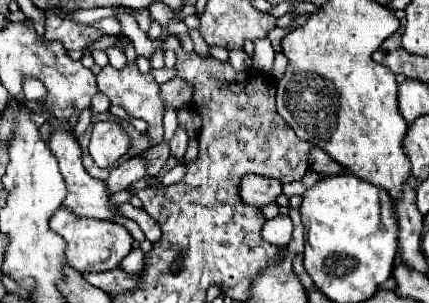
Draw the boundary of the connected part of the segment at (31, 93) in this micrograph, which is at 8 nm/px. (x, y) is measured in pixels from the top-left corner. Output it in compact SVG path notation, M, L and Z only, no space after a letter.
M26 79L24 81L24 99L34 99L34 101L40 101L46 97L46 89L40 85L40 81L34 81L34 79Z

